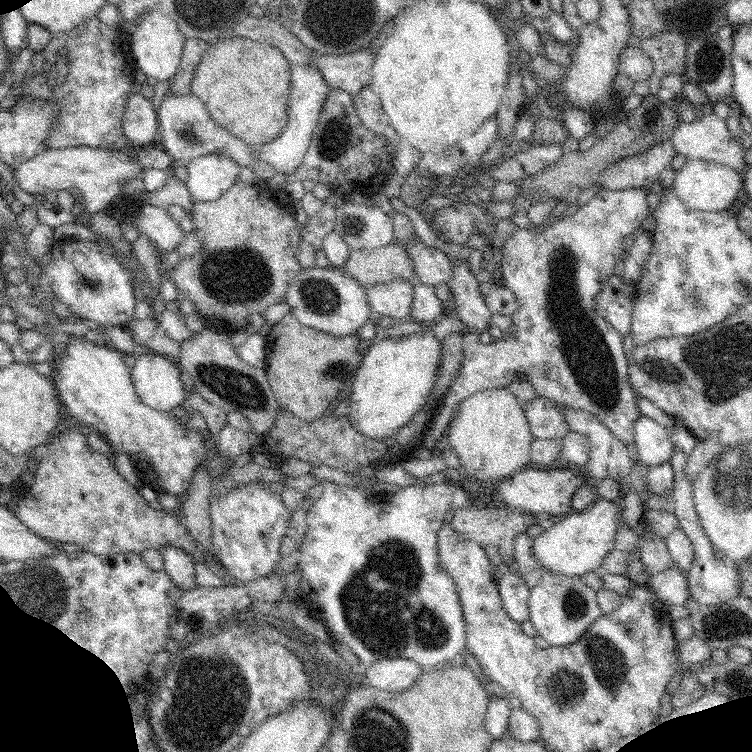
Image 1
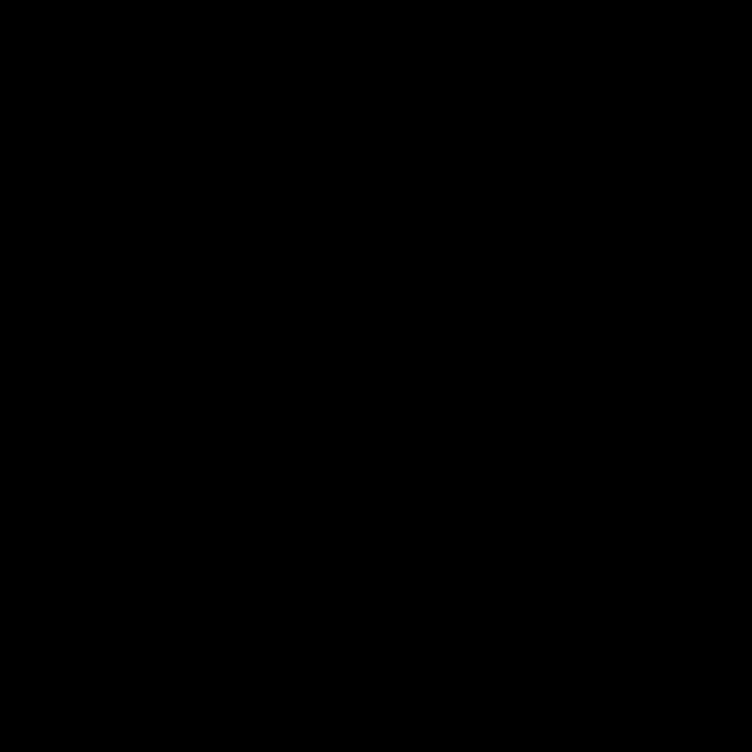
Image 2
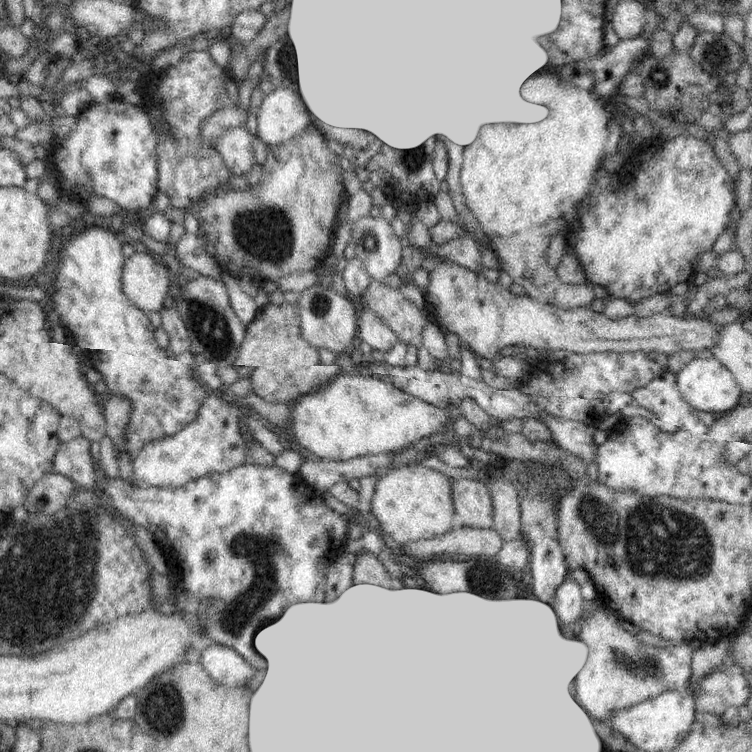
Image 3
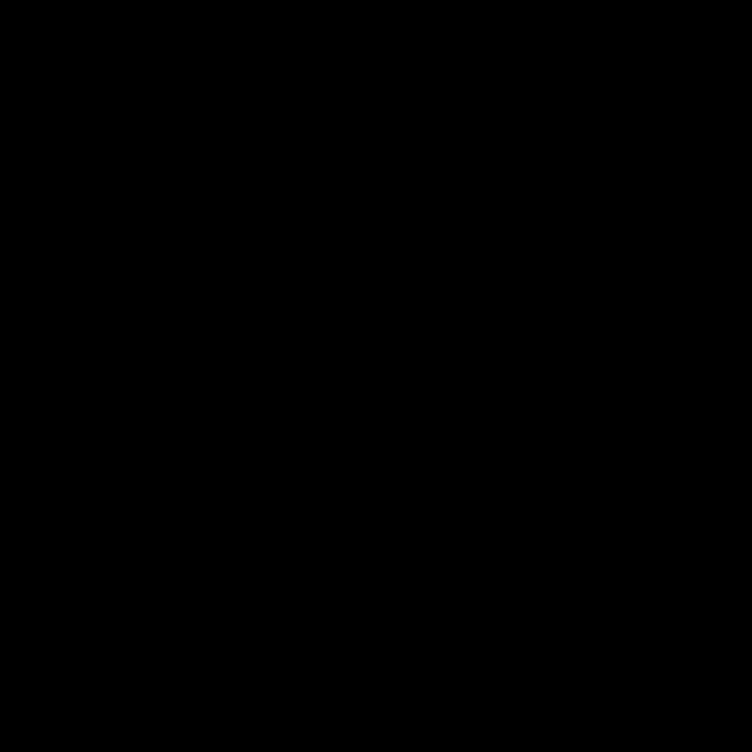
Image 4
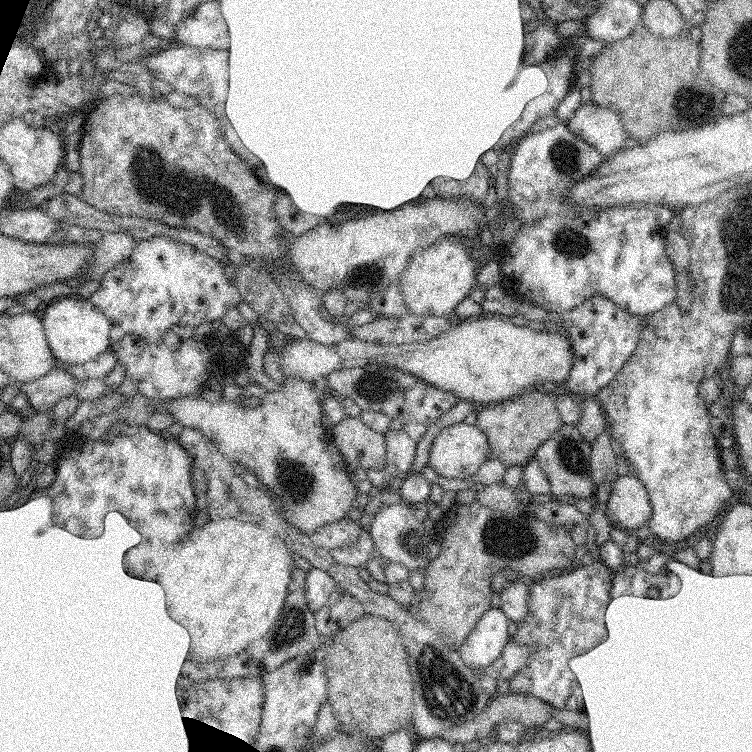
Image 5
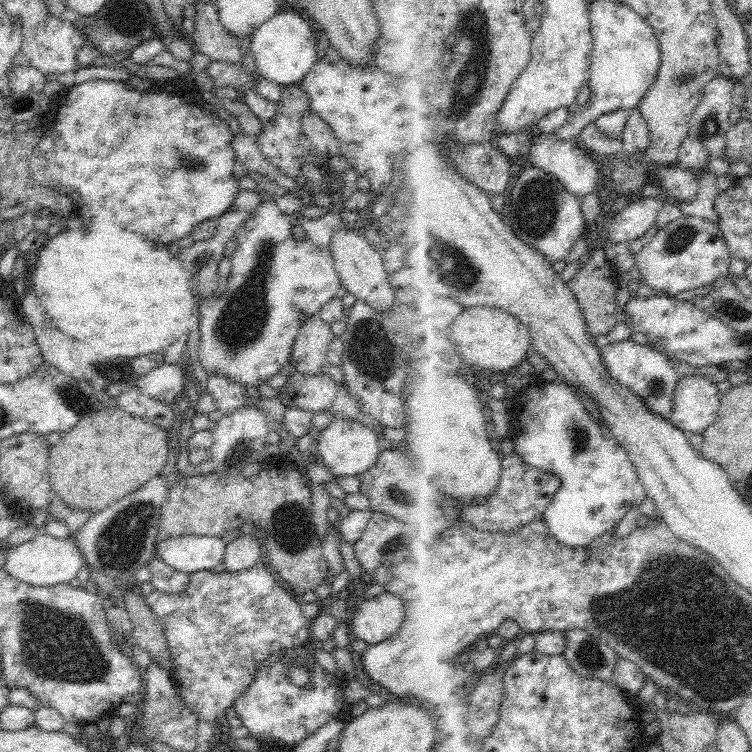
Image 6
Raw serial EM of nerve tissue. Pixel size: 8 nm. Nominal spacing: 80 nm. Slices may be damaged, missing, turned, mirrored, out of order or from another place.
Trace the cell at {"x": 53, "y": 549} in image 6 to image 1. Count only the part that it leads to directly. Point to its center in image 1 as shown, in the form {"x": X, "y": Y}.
{"x": 157, "y": 44}

